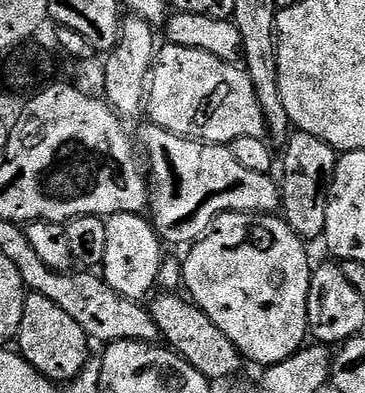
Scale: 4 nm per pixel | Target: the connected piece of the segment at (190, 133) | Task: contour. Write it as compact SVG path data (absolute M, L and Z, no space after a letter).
M165 45L158 50L157 58L153 60L151 82L147 87L148 122L185 139L228 145L239 137L247 137L251 133L249 103L251 107L252 90L248 73L237 63L224 63L219 57L211 57L211 53L203 53L199 49Z

